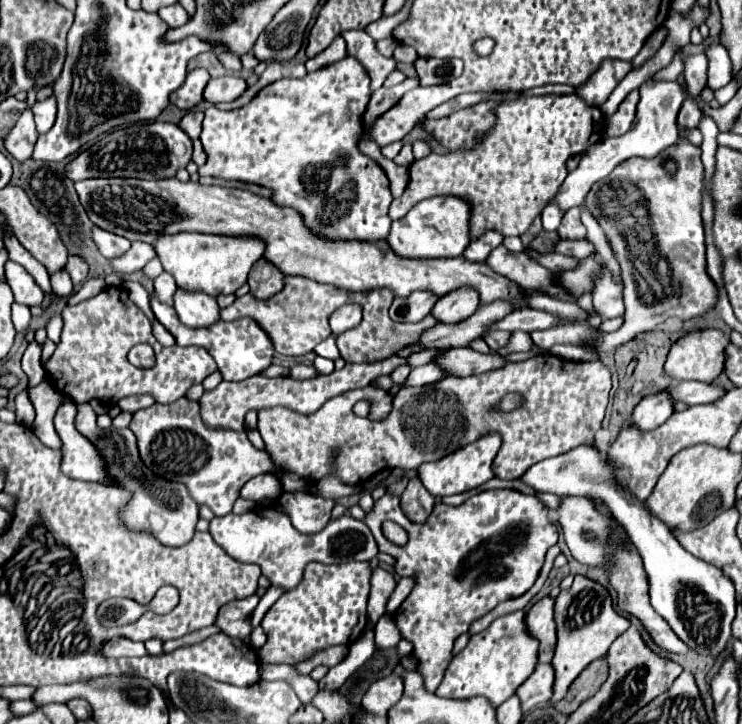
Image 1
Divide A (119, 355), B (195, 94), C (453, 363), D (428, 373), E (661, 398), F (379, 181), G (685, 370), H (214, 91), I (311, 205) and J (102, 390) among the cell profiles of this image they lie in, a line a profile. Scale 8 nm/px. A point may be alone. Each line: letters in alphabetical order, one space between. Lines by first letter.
A J
B
C
D
E
F I
G
H

